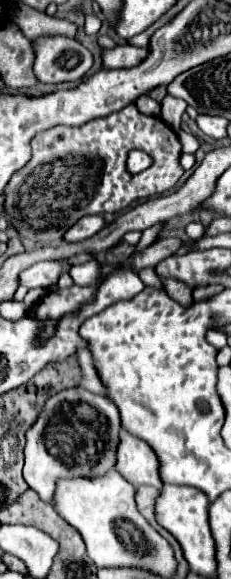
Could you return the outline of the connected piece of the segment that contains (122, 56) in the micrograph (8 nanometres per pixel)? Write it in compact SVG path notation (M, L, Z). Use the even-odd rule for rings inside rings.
M120 44L114 50L104 50L102 60L104 60L104 68L134 68L136 64L140 64L148 54L148 48L136 48L130 44Z

